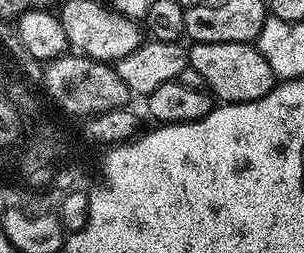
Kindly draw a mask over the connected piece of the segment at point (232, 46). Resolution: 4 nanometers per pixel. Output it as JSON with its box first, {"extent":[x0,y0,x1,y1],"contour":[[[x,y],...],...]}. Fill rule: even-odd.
{"extent":[187,42,275,104],"contour":[[[203,42],[194,43],[187,52],[187,64],[199,70],[204,87],[218,101],[226,104],[242,104],[263,98],[271,91],[275,77],[271,62],[252,43]]]}

